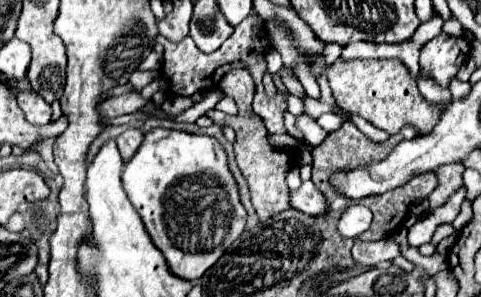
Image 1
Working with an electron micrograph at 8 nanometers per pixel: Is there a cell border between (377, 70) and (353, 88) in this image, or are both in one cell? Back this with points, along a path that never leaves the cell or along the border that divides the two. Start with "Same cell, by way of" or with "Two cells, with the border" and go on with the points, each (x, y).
Same cell, by way of (366, 79)

